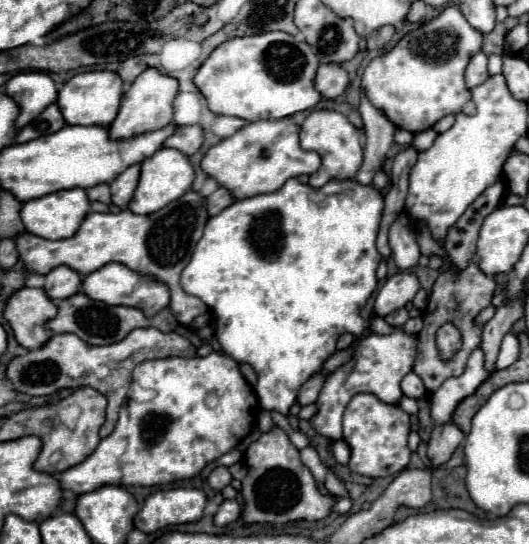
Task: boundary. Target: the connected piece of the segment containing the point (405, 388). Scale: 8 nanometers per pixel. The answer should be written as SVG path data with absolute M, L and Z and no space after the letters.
M414 372L406 374L400 386L402 386L402 392L406 396L410 396L410 398L422 398L422 396L426 396L426 386L424 386L422 378L418 374L414 374Z

